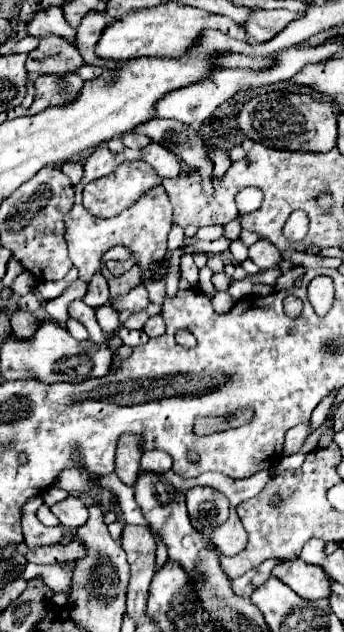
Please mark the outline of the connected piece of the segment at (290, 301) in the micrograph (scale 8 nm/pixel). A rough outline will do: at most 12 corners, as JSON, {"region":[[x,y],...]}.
{"region":[[296,296],[284,298],[284,312],[296,318],[302,312],[302,302]]}

